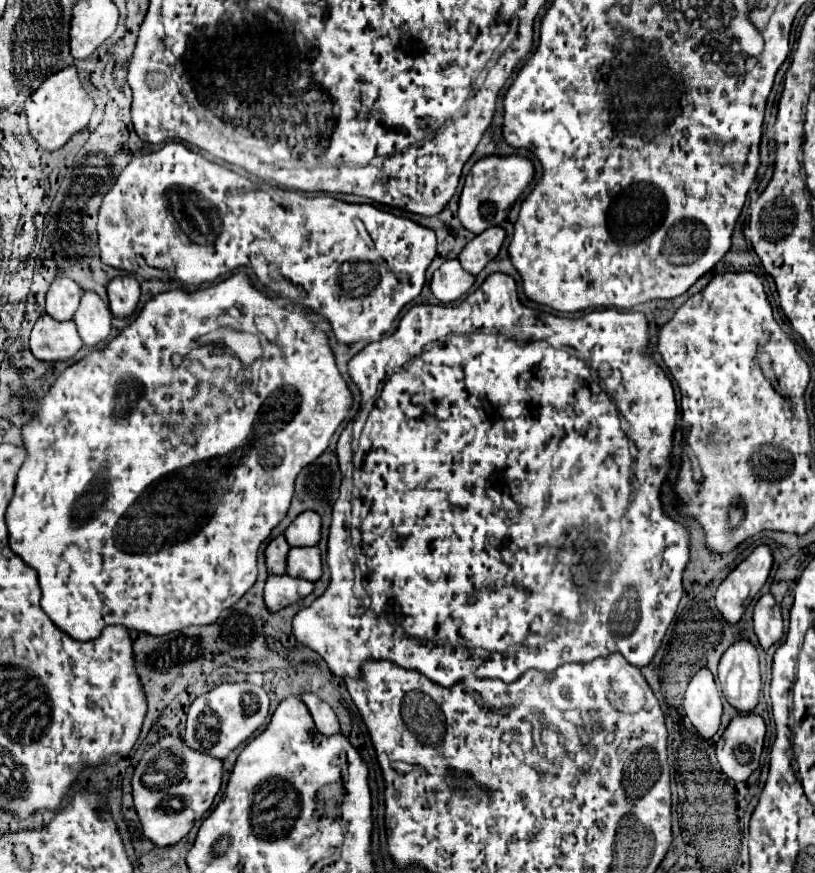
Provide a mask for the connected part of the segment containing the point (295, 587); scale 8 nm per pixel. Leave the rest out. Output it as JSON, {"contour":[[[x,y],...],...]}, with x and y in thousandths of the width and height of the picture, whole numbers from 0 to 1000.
{"contour":[[[331,658],[324,671],[324,687],[334,701],[341,701],[344,696],[373,685],[383,676],[385,676],[385,669],[378,664],[363,664],[351,658],[348,660]]]}

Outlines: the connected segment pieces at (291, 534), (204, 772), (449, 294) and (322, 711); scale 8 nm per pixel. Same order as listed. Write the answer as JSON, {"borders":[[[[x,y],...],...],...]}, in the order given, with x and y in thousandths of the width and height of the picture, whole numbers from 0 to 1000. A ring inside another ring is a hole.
{"borders":[[[[371,586],[358,596],[348,614],[356,625],[385,625],[393,619],[393,591],[388,586]]],[[[204,843],[196,850],[191,850],[187,857],[182,857],[169,873],[162,891],[162,912],[164,912],[164,926],[174,944],[174,955],[179,962],[191,967],[194,971],[211,969],[221,964],[240,944],[240,939],[248,939],[248,935],[258,928],[263,912],[270,905],[272,896],[272,871],[260,868],[255,864],[245,864],[233,859],[218,843]],[[174,891],[194,891],[189,898],[179,898]]],[[[547,298],[530,316],[530,323],[528,323],[528,330],[533,334],[533,339],[550,348],[550,346],[557,346],[562,344],[564,339],[569,339],[577,328],[582,325],[582,316],[574,314],[562,298]]],[[[373,795],[371,802],[373,802],[373,806],[378,809],[385,829],[393,841],[398,841],[398,843],[410,843],[410,841],[417,838],[415,822],[412,822],[412,818],[407,816],[407,811],[405,811],[400,804],[395,804],[393,800],[388,800],[388,797],[383,797],[383,795]]]]}

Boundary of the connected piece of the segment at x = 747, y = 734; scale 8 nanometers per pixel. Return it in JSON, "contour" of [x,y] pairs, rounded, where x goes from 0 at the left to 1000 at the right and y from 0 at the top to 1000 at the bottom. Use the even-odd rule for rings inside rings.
{"contour":[[[928,816],[903,818],[879,850],[879,868],[886,884],[901,896],[913,896],[933,875],[940,829]]]}

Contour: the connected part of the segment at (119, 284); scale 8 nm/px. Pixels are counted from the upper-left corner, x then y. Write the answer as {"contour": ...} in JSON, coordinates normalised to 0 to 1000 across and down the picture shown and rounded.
{"contour":[[[145,316],[133,325],[135,357],[140,364],[160,364],[169,353],[172,328],[162,316]]]}

